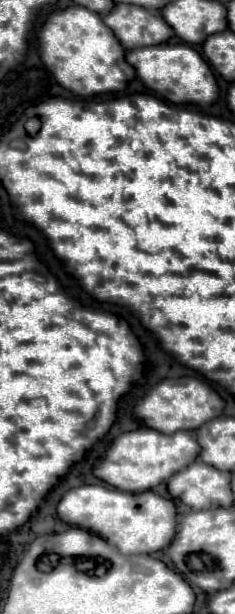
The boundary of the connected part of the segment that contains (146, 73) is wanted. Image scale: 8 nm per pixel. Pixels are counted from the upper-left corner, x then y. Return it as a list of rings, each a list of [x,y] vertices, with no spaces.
[[[161,44],[127,52],[127,62],[137,70],[143,84],[173,104],[209,106],[219,98],[219,84],[203,56],[187,44]]]

